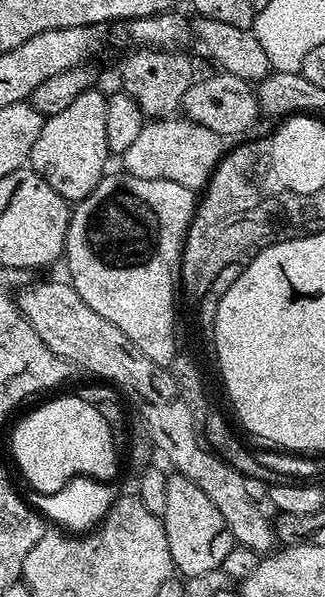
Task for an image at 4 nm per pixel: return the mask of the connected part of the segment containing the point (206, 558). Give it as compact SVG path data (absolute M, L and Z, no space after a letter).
M176 473L168 476L167 506L163 508L160 517L165 524L171 561L182 576L206 575L221 570L227 553L231 553L235 545L233 535L227 529L227 521L223 521L223 513L215 509L207 493L203 493L195 481L187 481L187 477Z

